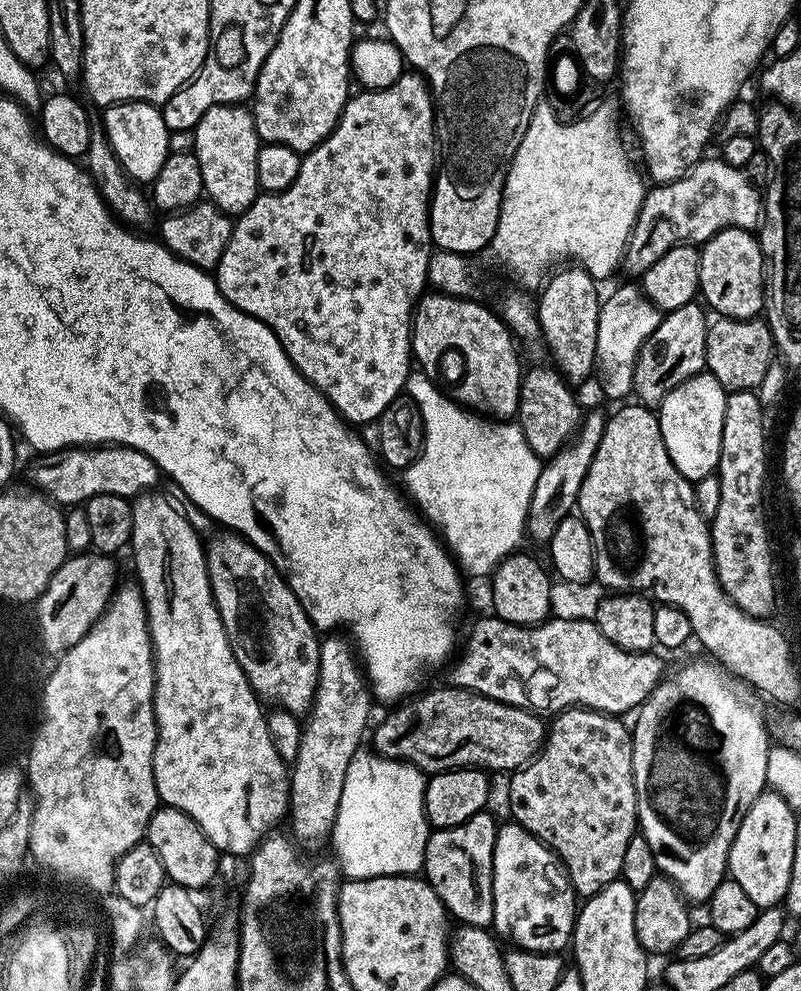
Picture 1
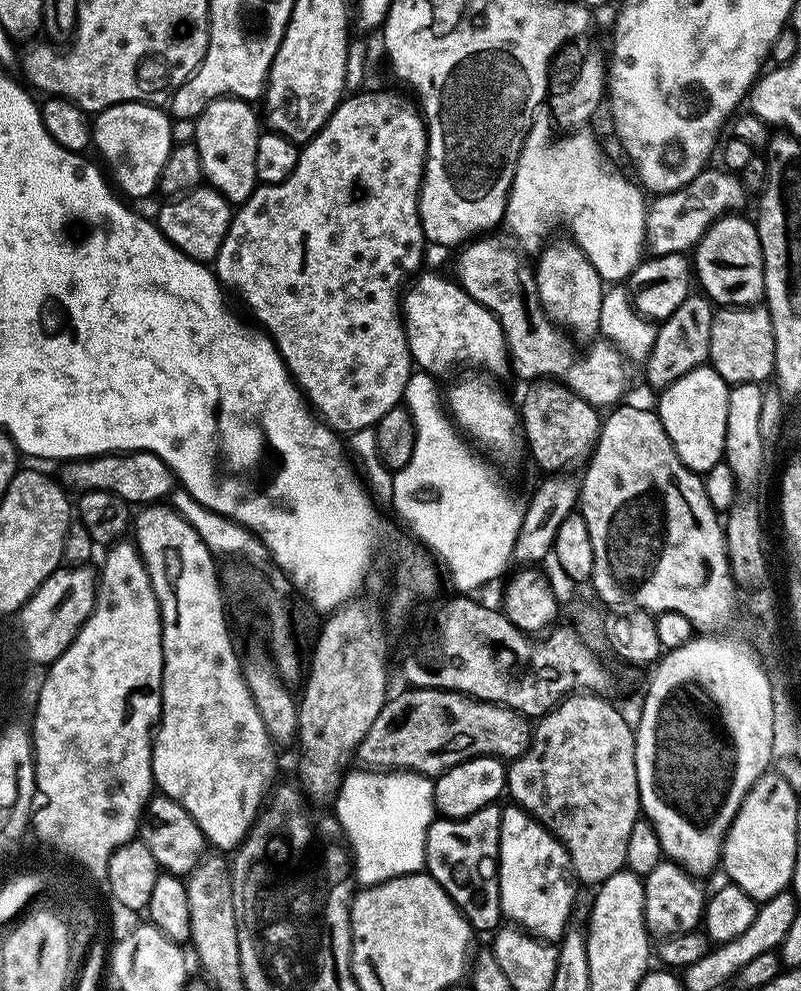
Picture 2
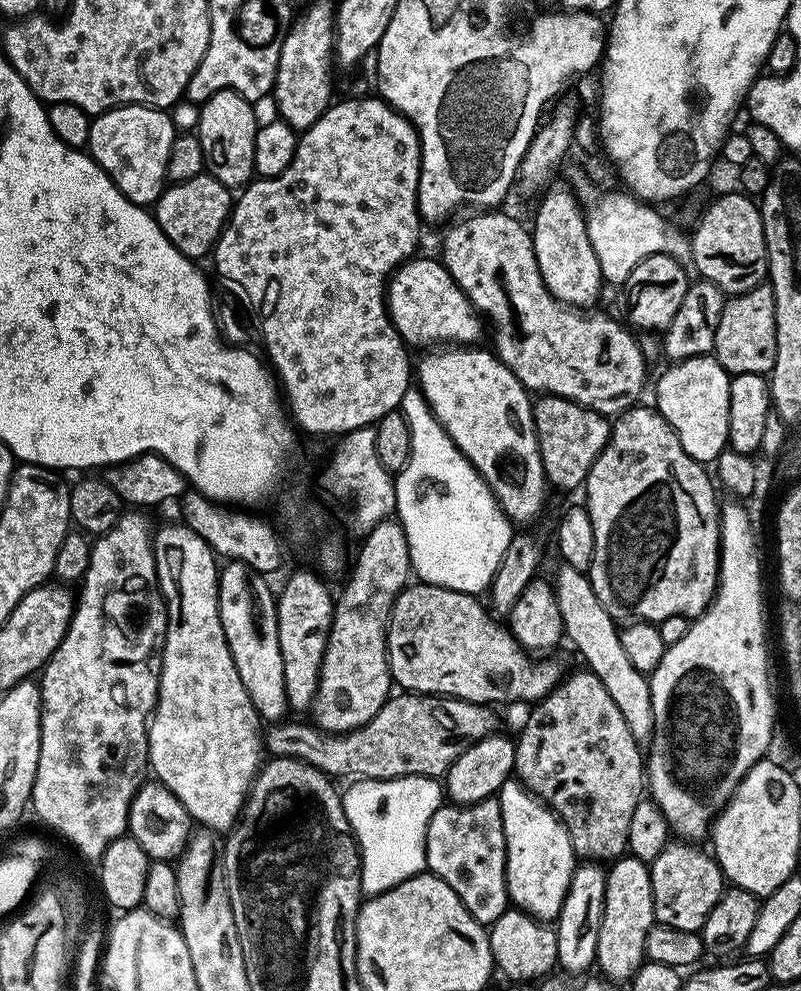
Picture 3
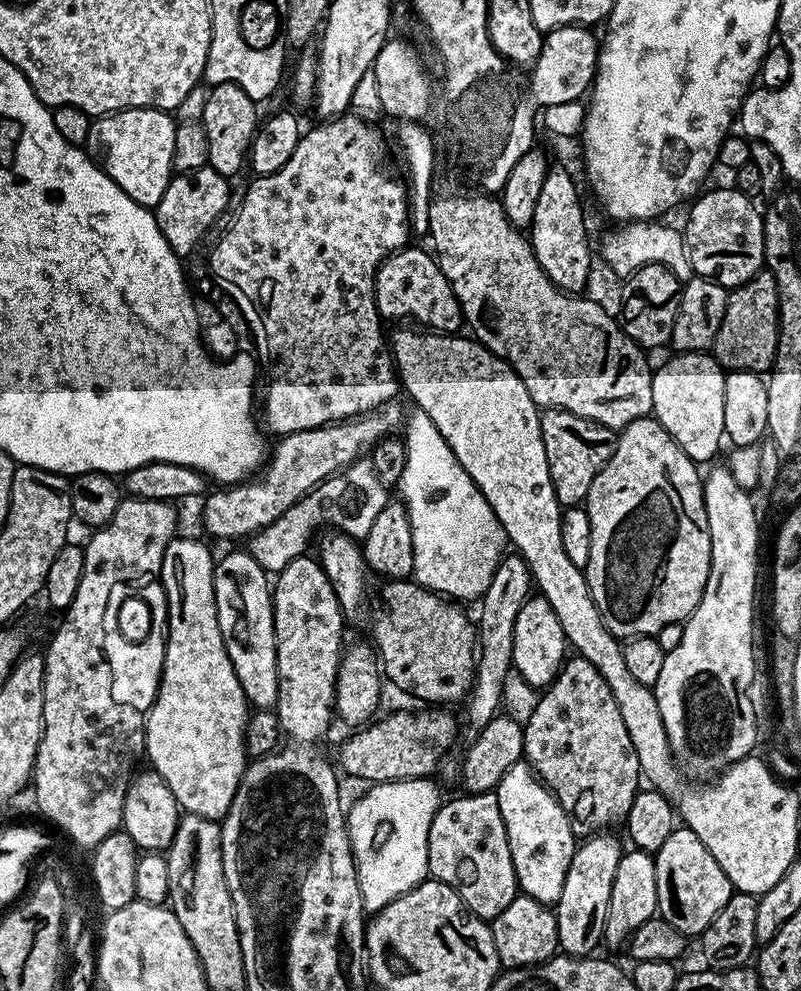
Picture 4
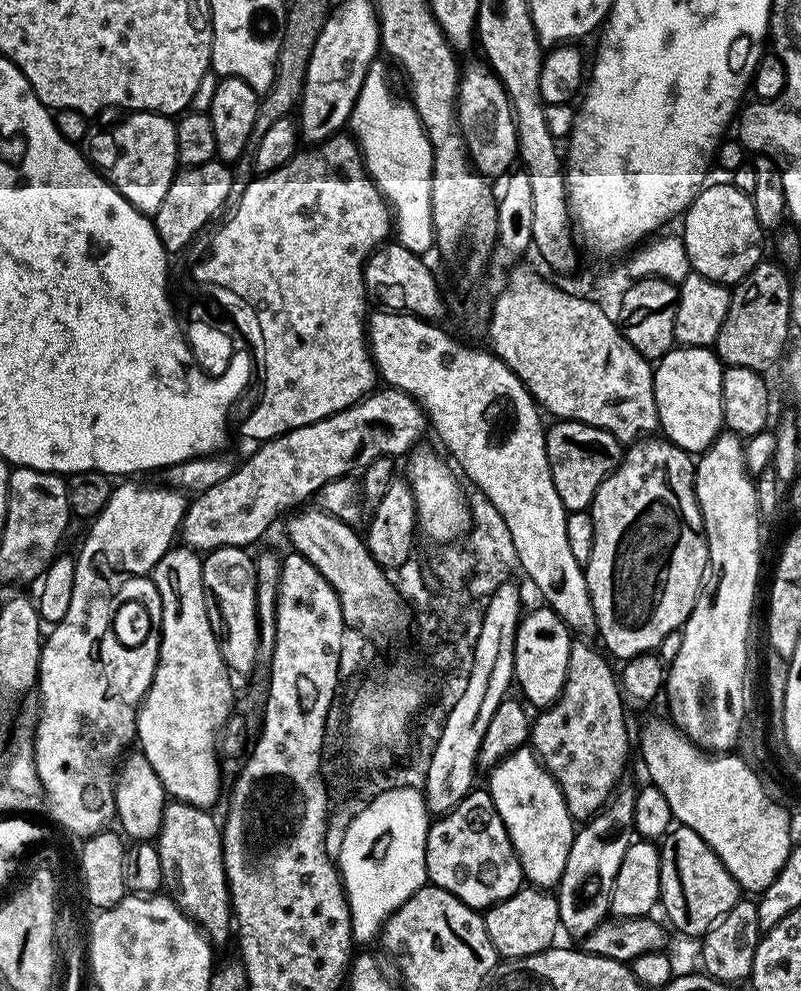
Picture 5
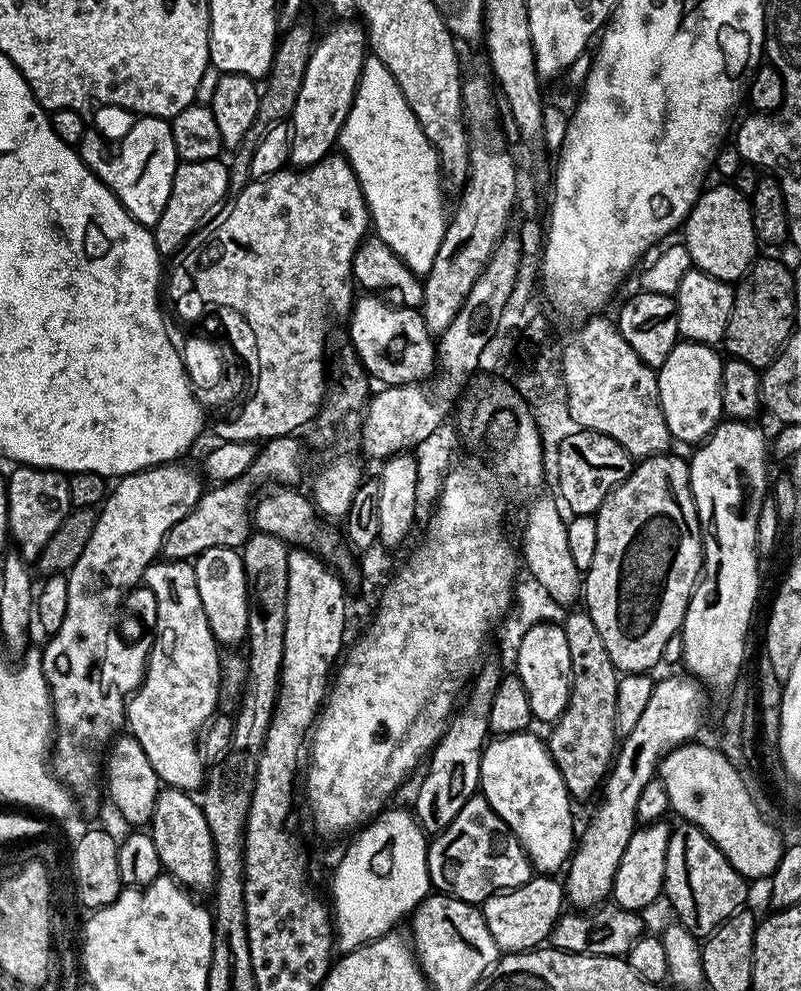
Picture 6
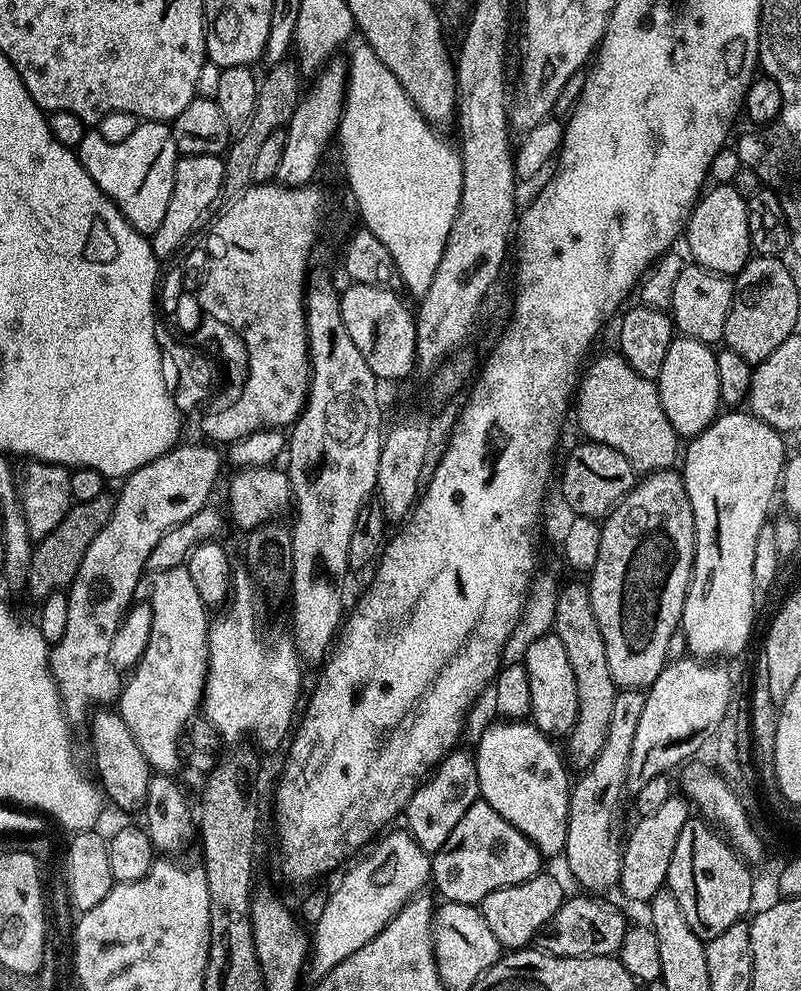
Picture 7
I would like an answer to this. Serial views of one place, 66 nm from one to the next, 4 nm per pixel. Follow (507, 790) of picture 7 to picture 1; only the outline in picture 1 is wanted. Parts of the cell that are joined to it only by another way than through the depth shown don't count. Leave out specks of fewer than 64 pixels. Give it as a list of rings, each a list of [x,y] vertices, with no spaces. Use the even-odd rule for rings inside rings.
[[[507,823],[497,827],[494,842],[492,928],[495,935],[505,941],[508,939],[509,945],[531,952],[563,953],[572,942],[578,893],[572,886],[564,863],[552,849],[521,824]]]

